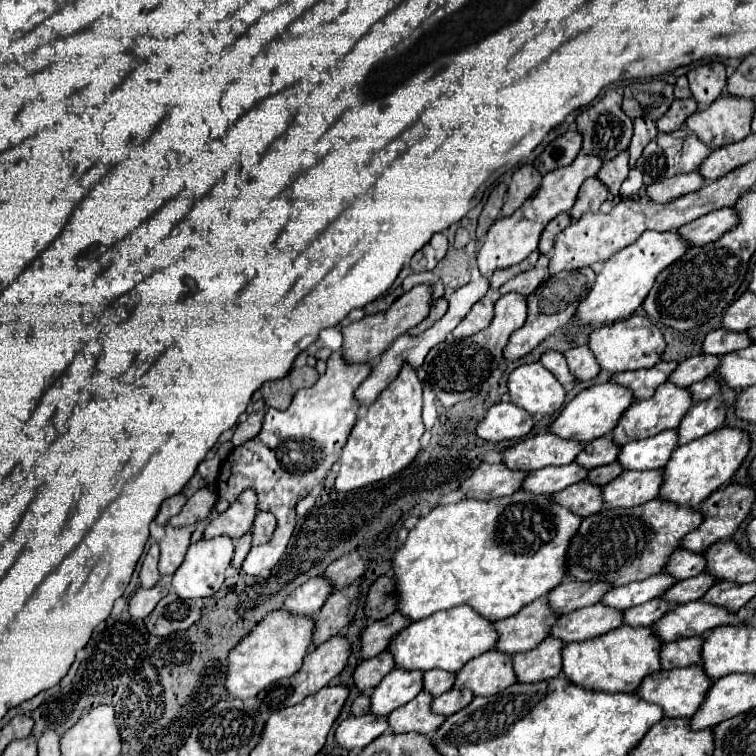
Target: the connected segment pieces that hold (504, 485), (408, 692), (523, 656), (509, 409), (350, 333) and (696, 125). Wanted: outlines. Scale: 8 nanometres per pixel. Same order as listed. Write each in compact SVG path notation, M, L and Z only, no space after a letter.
M481 463L461 489L471 499L507 497L521 489L527 475L527 471L513 471L505 463Z
M395 667L375 687L375 693L371 697L371 713L389 715L393 709L409 703L421 691L423 691L423 671Z
M549 637L539 647L513 655L513 667L515 667L517 679L525 683L535 683L535 681L557 677L563 669L563 663L561 663L563 645L565 643L561 639Z
M497 403L493 405L485 419L477 427L477 435L485 441L499 443L509 439L521 439L533 429L533 415L515 403Z
M423 283L407 291L403 297L399 297L387 311L375 313L375 315L365 315L361 321L349 323L341 329L343 333L343 353L349 363L375 363L377 357L403 333L407 333L411 327L421 323L431 307L433 301L433 285Z
M721 97L703 111L693 113L685 123L711 149L737 143L751 133L755 103L749 99Z

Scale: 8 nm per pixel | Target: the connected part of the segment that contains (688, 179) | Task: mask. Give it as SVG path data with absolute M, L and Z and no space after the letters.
M693 171L693 173L685 173L685 175L677 175L659 183L653 183L651 187L647 187L647 197L653 201L673 201L685 193L697 191L701 189L705 183L705 179Z

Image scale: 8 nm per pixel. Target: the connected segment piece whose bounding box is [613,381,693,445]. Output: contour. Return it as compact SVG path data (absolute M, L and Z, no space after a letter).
M667 381L665 385L661 385L657 389L657 393L651 399L635 401L625 411L625 415L621 417L619 425L613 429L613 441L617 441L617 445L625 445L625 443L635 441L635 439L653 437L653 435L657 435L657 433L661 433L665 429L675 429L691 407L693 407L693 397L691 397L689 389L687 387L677 387L675 383Z

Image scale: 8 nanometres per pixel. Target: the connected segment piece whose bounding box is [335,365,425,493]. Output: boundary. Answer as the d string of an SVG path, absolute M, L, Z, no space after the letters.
M405 365L397 379L391 381L391 385L377 397L377 401L355 423L351 435L347 437L347 443L341 449L341 471L337 475L335 489L349 493L405 469L421 449L419 441L425 433L421 409L421 381L417 379L415 369L409 369L409 365Z

